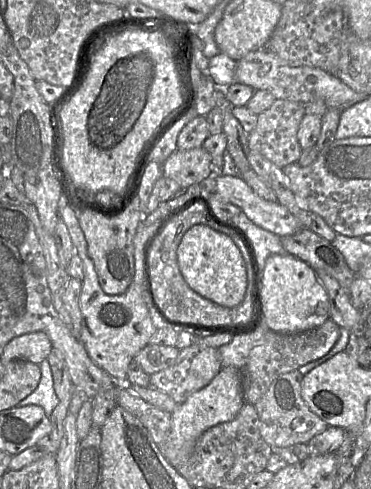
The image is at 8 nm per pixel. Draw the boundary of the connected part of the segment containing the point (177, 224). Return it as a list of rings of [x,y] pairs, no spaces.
[[[191,206],[176,213],[162,233],[151,244],[148,260],[151,289],[156,303],[169,318],[179,321],[198,322],[216,327],[250,326],[256,313],[255,309],[251,312],[248,310],[250,306],[253,306],[252,297],[242,308],[238,306],[228,308],[200,296],[184,280],[177,263],[177,248],[184,234],[197,224],[207,225],[222,233],[225,229],[224,226],[210,220],[201,206]]]

